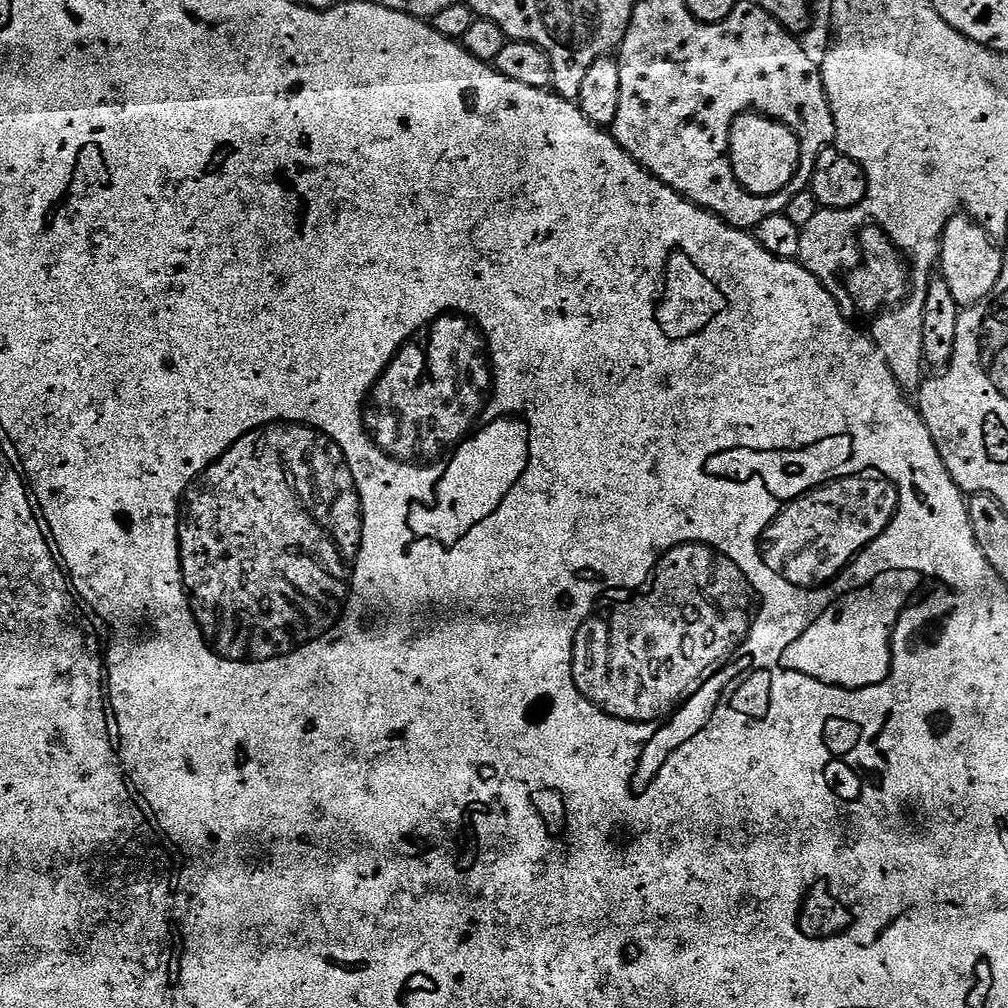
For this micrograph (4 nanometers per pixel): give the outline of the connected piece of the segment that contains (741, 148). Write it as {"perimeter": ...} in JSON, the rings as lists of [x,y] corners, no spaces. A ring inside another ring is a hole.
{"perimeter":[[[744,113],[734,120],[728,135],[728,149],[736,180],[755,196],[783,192],[800,164],[797,136],[784,124],[760,113]]]}

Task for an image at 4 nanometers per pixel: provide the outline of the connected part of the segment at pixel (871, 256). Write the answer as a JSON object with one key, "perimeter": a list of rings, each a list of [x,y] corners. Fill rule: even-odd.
{"perimeter":[[[865,226],[858,233],[860,263],[847,273],[846,287],[861,313],[879,314],[899,305],[910,291],[910,264],[899,246],[879,226]]]}

